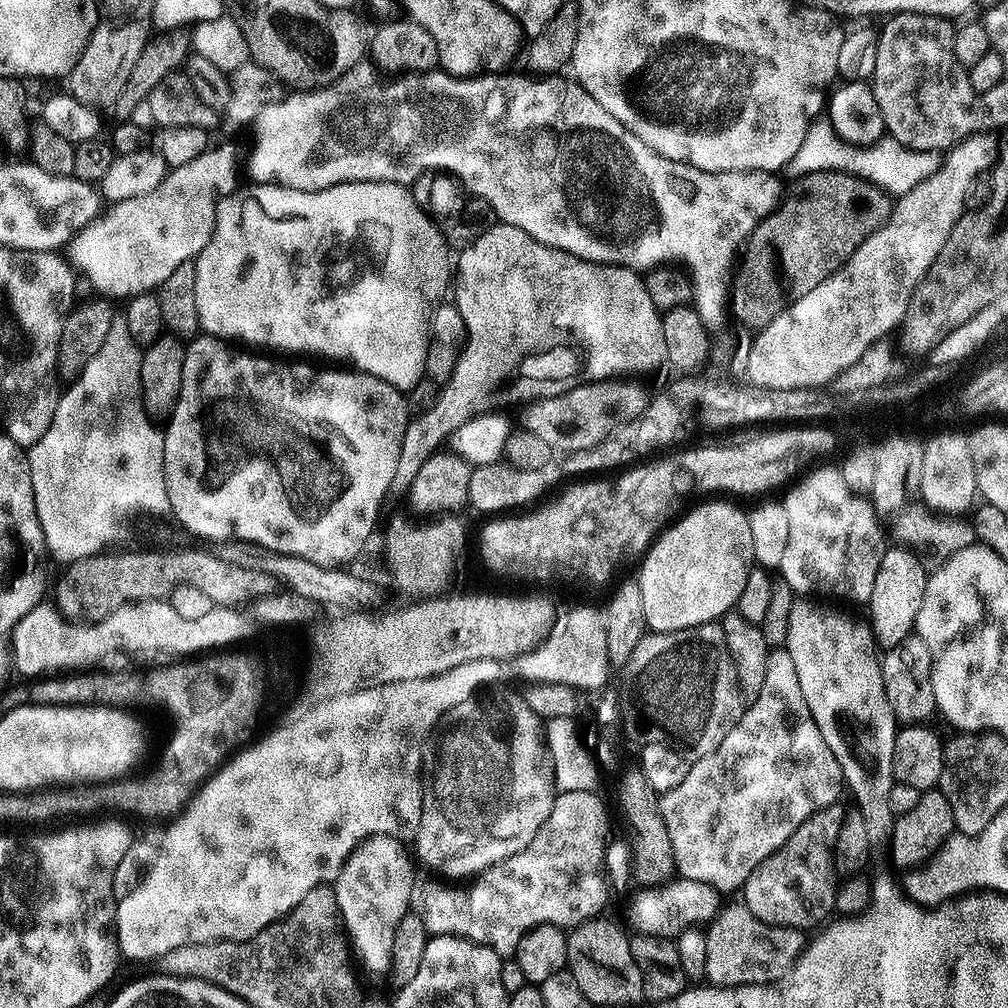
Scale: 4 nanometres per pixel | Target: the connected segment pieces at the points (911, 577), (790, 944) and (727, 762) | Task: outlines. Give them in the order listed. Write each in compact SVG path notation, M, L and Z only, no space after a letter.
M891 547L883 549L878 562L878 574L874 574L874 590L870 590L866 605L869 616L867 619L870 621L875 643L884 650L898 646L898 642L913 635L918 610L922 606L922 594L926 594L926 582L929 577L929 573L924 572L925 561L920 561L911 552L911 547Z
M743 902L721 907L706 931L706 980L717 988L769 984L791 968L806 947L805 933L801 929L779 928L762 922L750 914Z
M785 647L771 649L766 658L766 678L762 681L762 694L758 694L758 698L745 707L742 718L734 726L734 730L730 730L730 734L722 738L722 746L718 746L714 754L706 754L706 758L691 761L686 778L682 778L679 786L674 786L674 790L663 793L659 797L658 807L662 814L662 822L666 822L666 834L670 836L677 873L685 880L706 882L706 886L714 886L722 894L728 894L735 888L736 891L743 889L746 878L754 874L759 864L766 862L770 854L777 852L786 842L786 838L790 838L790 834L794 834L794 830L798 830L798 826L802 826L802 822L810 818L810 814L837 803L841 799L840 791L843 793L845 788L842 766L838 766L838 758L834 758L834 750L826 746L826 738L822 738L810 714L810 706L806 706L806 698L802 698L802 686L799 685L798 674L794 671L794 660L790 658L788 649Z

